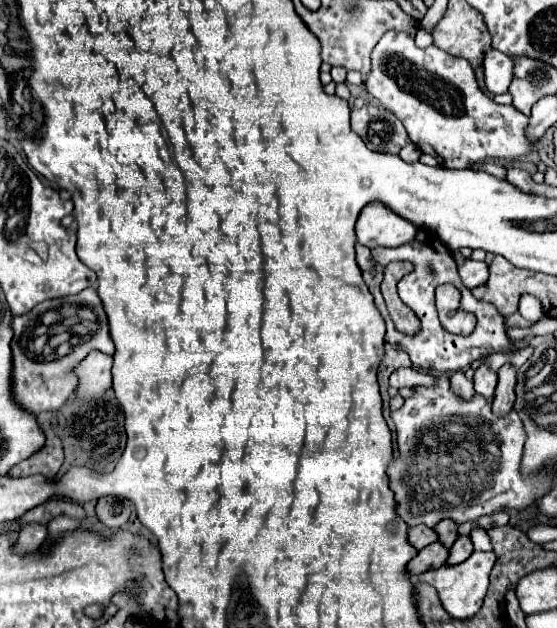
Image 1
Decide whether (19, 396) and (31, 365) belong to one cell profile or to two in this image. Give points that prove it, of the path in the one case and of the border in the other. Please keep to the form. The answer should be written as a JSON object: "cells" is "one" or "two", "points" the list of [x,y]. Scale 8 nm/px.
{"cells":"one","points":[[19,385]]}

